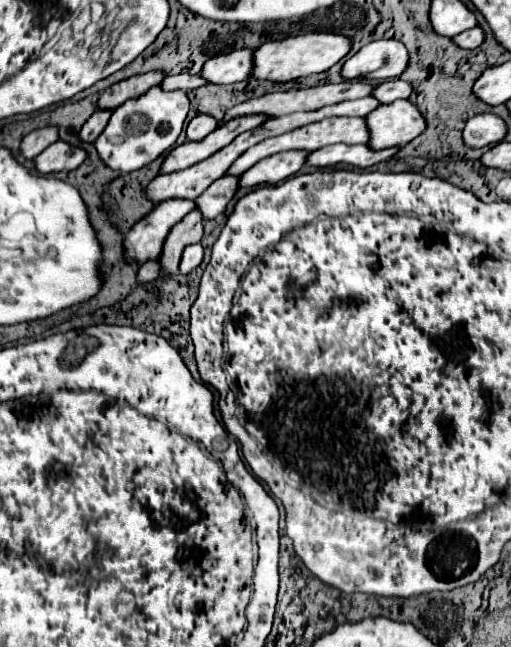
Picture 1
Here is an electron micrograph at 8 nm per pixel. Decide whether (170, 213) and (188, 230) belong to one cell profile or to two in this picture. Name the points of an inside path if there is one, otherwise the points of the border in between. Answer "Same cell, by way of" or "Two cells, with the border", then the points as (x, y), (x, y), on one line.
Two cells, with the border (159, 258), (169, 231), (178, 222), (183, 221), (186, 214), (189, 214), (197, 207)

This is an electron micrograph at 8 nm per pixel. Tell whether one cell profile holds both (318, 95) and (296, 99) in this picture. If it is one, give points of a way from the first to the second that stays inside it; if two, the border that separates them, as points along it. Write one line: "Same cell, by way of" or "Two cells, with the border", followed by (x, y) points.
Same cell, by way of (307, 94)

